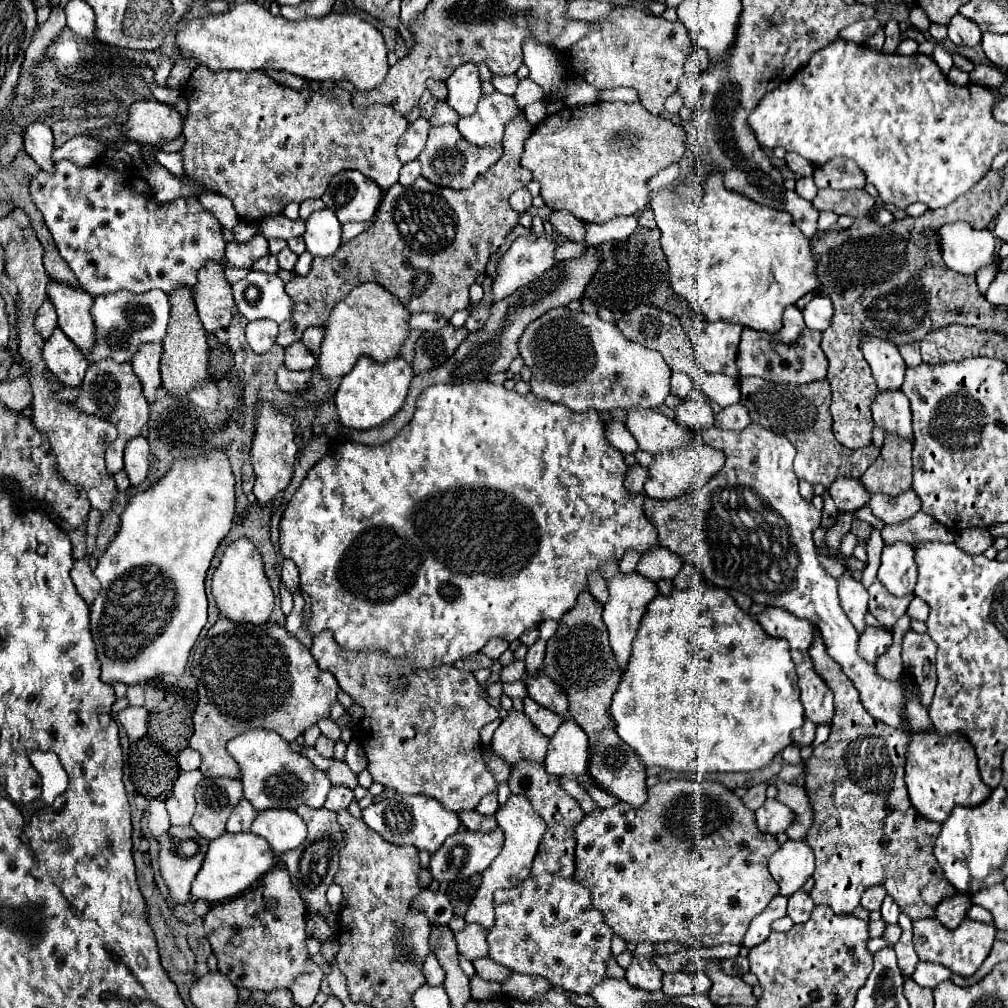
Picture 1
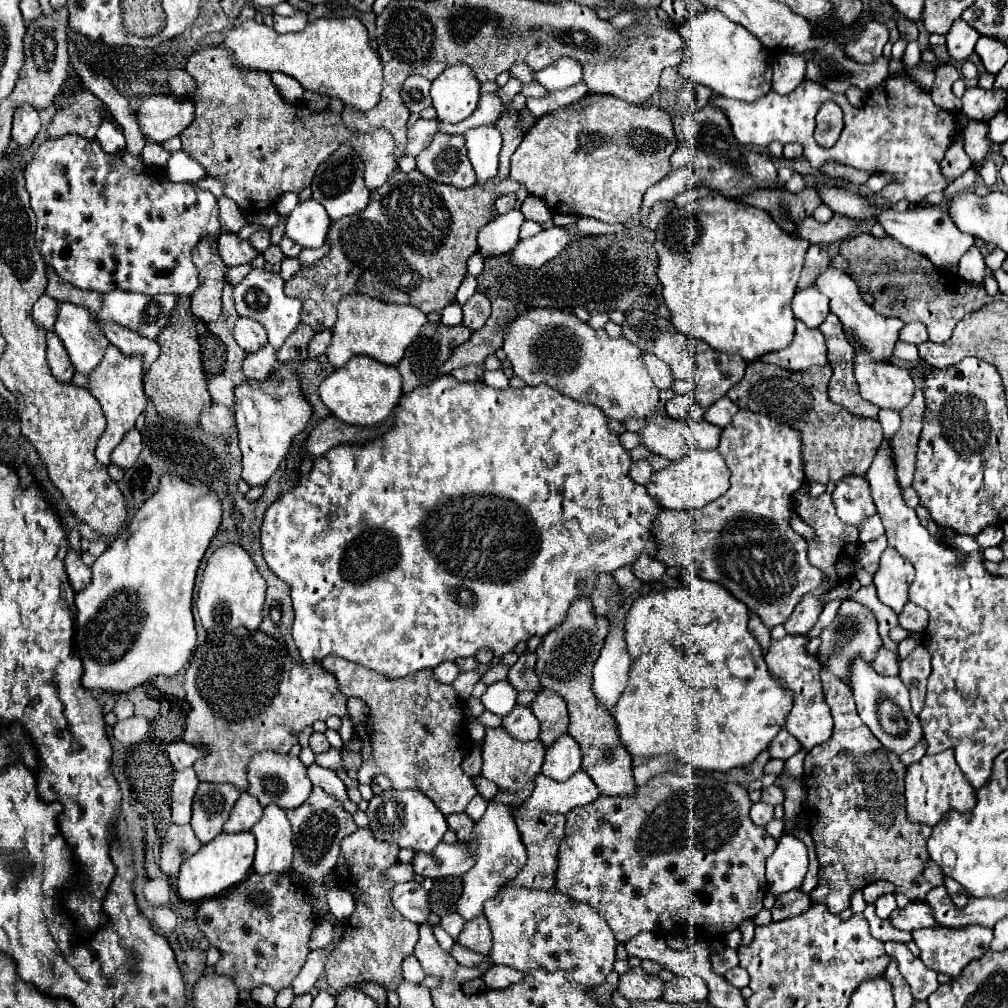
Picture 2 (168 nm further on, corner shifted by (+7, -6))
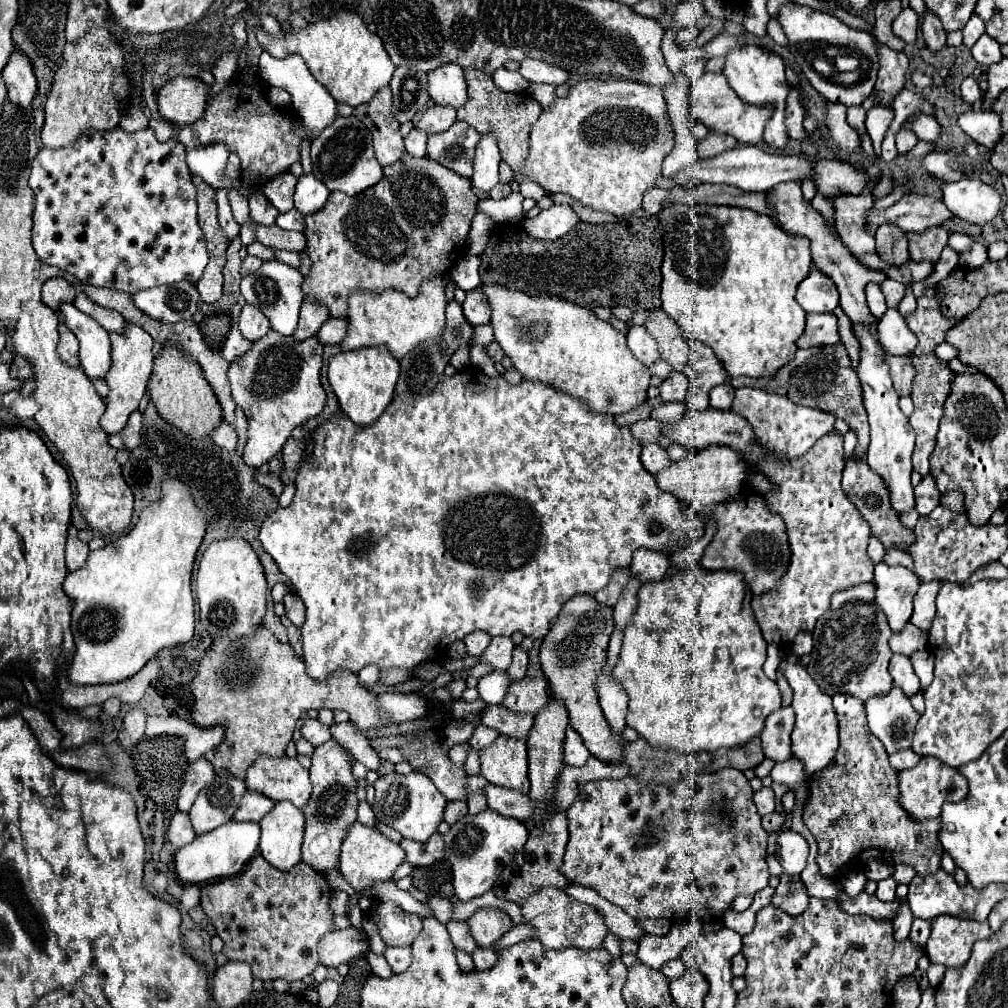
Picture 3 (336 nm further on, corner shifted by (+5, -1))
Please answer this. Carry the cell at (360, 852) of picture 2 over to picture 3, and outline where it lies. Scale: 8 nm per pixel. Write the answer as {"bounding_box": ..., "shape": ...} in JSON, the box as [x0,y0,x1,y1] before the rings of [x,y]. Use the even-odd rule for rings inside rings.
{"bounding_box":[368,902,422,946],"shape":[[[372,902],[368,914],[376,922],[382,940],[388,946],[410,946],[422,930],[422,918],[404,912],[392,902]]]}

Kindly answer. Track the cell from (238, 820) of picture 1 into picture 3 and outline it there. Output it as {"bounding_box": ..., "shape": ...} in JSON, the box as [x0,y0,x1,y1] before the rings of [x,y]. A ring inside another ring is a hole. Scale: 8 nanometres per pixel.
{"bounding_box":[234,790,274,822],"shape":[[[246,790],[236,814],[234,814],[234,820],[238,822],[260,822],[272,808],[274,808],[274,800],[270,800],[268,796],[262,796],[258,792],[252,792],[252,790]]]}

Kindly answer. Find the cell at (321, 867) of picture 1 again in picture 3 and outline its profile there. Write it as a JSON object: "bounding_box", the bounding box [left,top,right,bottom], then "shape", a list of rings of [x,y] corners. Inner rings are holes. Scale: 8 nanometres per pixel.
{"bounding_box":[302,740,358,872],"shape":[[[334,740],[314,748],[312,768],[310,768],[310,780],[314,784],[314,792],[304,808],[306,836],[302,844],[302,860],[318,872],[326,872],[338,866],[340,846],[342,846],[340,842],[342,838],[346,838],[346,830],[350,822],[356,820],[358,780],[352,774],[352,764],[354,764],[354,756]]]}

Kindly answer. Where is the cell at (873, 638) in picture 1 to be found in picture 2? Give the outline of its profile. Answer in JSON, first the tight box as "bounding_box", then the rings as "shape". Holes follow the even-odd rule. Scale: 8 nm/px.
{"bounding_box":[872,647,898,675],"shape":[[[880,647],[876,651],[876,657],[872,661],[872,669],[880,675],[898,675],[898,661],[896,655],[892,651],[888,651],[886,647]]]}

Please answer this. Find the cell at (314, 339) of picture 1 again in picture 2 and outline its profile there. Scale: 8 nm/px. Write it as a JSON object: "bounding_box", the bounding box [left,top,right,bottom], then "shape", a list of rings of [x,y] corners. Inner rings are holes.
{"bounding_box":[308,331,330,359],"shape":[[[320,331],[320,333],[316,333],[316,335],[312,337],[310,345],[308,345],[308,357],[310,357],[310,359],[316,359],[316,357],[324,355],[328,343],[330,343],[330,331]]]}

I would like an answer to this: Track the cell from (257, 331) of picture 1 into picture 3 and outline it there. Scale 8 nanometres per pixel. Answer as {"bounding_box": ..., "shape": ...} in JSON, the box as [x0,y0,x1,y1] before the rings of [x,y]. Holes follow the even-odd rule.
{"bounding_box":[238,304,270,342],"shape":[[[244,304],[240,318],[238,318],[238,328],[244,334],[244,338],[254,342],[256,338],[262,338],[270,330],[270,322],[256,306]]]}

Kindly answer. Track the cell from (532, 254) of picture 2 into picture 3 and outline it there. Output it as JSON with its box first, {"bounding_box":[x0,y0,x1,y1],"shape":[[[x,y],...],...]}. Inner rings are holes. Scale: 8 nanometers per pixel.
{"bounding_box":[522,204,578,240],"shape":[[[560,204],[560,206],[552,206],[548,210],[542,210],[536,218],[524,218],[522,226],[524,230],[538,238],[538,240],[556,240],[562,234],[566,234],[568,230],[572,230],[578,224],[578,216],[574,214],[574,210],[568,204]]]}

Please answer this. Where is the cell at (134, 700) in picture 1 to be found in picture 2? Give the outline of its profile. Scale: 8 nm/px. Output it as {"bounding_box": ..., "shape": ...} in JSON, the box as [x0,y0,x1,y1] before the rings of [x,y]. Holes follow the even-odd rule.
{"bounding_box":[114,693,134,719],"shape":[[[124,693],[118,695],[118,699],[116,699],[116,707],[114,707],[114,713],[116,713],[118,719],[128,719],[128,717],[134,715],[134,705],[132,705],[132,701],[130,701]]]}

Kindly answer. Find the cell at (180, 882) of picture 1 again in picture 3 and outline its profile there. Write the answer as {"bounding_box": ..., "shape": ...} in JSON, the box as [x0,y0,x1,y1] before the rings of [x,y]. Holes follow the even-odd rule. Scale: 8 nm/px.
{"bounding_box":[166,812,196,848],"shape":[[[176,812],[172,816],[166,838],[174,844],[174,848],[182,848],[184,844],[188,844],[188,842],[192,842],[196,838],[196,832],[194,832],[192,822],[190,822],[186,812]]]}

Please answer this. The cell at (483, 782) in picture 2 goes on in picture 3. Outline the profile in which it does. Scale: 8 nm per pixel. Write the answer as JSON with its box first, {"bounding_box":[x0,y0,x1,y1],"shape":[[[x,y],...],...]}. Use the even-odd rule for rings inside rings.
{"bounding_box":[464,746,480,776],"shape":[[[470,746],[470,748],[468,748],[466,762],[464,762],[464,770],[466,770],[466,774],[470,774],[470,776],[478,776],[478,764],[480,764],[480,760],[478,760],[478,750],[474,750],[474,748]]]}

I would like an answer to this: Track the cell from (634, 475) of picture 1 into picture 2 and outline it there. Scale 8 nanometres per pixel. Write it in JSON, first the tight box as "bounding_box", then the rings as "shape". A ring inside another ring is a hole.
{"bounding_box":[630,461,652,485],"shape":[[[636,461],[630,465],[630,479],[638,485],[646,485],[648,477],[652,475],[652,467],[648,465],[648,461]]]}

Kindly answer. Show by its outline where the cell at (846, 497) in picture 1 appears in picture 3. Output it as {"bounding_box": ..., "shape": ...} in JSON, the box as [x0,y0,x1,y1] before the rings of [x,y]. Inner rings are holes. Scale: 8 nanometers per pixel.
{"bounding_box":[842,458,916,550],"shape":[[[848,458],[846,470],[844,470],[844,476],[842,476],[842,490],[844,490],[846,496],[858,506],[858,510],[862,512],[862,516],[870,522],[872,534],[884,544],[884,548],[896,546],[896,548],[900,548],[900,550],[908,550],[908,548],[916,542],[914,530],[902,526],[900,516],[898,516],[896,510],[892,508],[890,492],[888,492],[884,480],[882,480],[878,474],[874,474],[874,472],[870,470],[870,466],[866,466],[864,460]]]}

